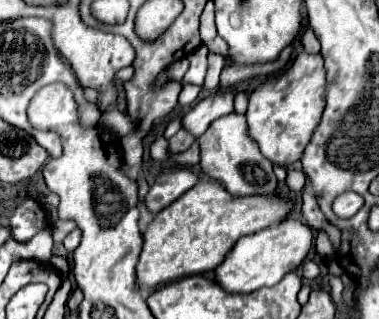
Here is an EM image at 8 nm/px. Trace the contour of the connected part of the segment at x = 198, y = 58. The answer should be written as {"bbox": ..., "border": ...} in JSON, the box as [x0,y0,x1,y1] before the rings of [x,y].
{"bbox":[180,44,208,86],"border":[[[202,44],[187,56],[190,65],[188,71],[180,81],[181,86],[188,83],[202,86],[208,69],[208,53],[208,48]]]}

